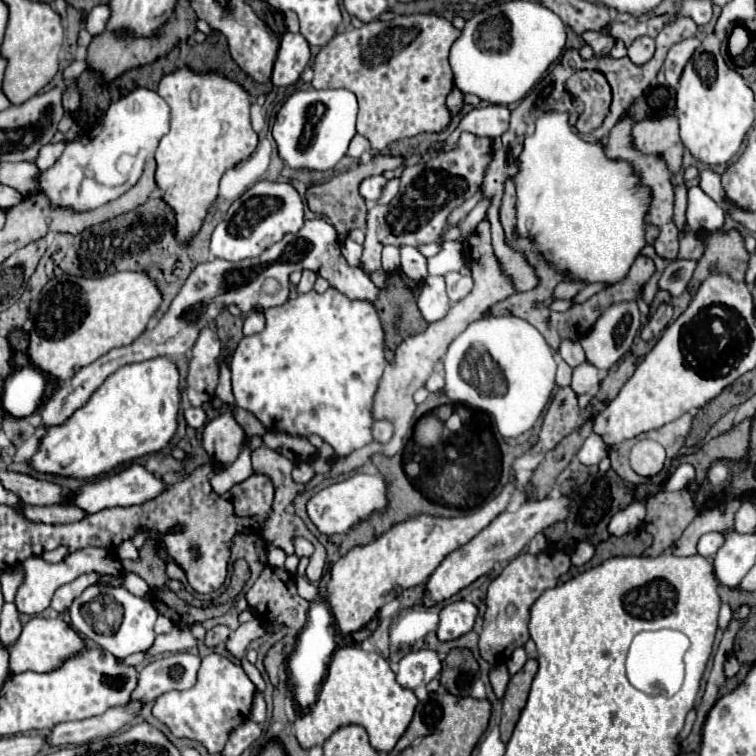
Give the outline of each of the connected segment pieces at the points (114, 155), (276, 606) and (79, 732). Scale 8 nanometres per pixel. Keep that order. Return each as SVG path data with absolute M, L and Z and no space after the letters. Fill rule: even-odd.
M135 87L127 95L111 101L105 113L105 123L79 141L65 145L57 163L41 173L41 189L55 201L55 205L97 209L99 205L121 197L139 181L147 157L153 155L165 133L169 133L169 105L157 91Z
M267 567L267 569L263 569L263 573L259 575L259 579L247 591L247 601L249 601L249 607L255 611L255 615L265 625L275 623L275 621L277 623L283 623L287 627L295 627L295 629L301 629L305 625L305 617L307 617L309 603L297 595L295 579L283 567ZM291 609L297 611L295 617L291 617Z
M127 701L125 705L111 707L103 715L81 719L81 721L69 721L59 723L49 733L49 745L83 745L93 739L105 739L115 735L121 727L131 723L143 709L141 701Z

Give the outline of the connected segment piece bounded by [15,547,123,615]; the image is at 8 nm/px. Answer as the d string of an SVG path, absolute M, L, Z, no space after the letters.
M97 547L77 549L77 551L69 553L59 563L47 563L43 557L37 557L35 555L35 557L29 557L29 559L23 561L23 569L25 569L25 581L19 587L19 591L17 591L15 605L19 605L19 611L21 613L27 613L27 615L39 615L43 609L49 607L53 593L61 585L71 583L73 579L77 579L83 573L89 573L89 571L99 571L103 575L121 575L123 573L119 557L113 551L109 551L109 549L97 549Z

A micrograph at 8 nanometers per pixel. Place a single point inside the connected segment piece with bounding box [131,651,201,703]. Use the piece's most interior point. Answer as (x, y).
(178, 671)

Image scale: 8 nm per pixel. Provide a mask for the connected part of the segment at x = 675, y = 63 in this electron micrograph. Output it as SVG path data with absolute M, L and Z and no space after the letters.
M689 37L685 41L679 41L675 43L669 53L667 53L667 59L665 59L665 77L667 77L667 83L671 87L677 87L679 83L679 77L687 65L687 61L691 59L691 55L695 53L695 49L699 47L699 37Z

